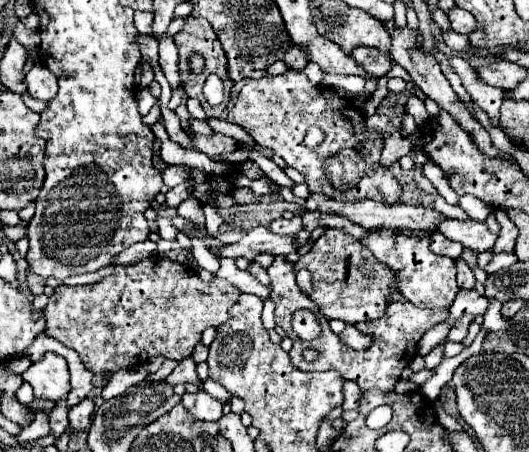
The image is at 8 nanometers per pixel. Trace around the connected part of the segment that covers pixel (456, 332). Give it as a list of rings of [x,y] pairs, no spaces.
[[[466,315],[466,317],[462,317],[462,319],[458,319],[454,325],[452,325],[452,329],[450,329],[450,333],[448,333],[448,341],[462,341],[466,335],[468,335],[468,325],[472,323],[472,315]]]

